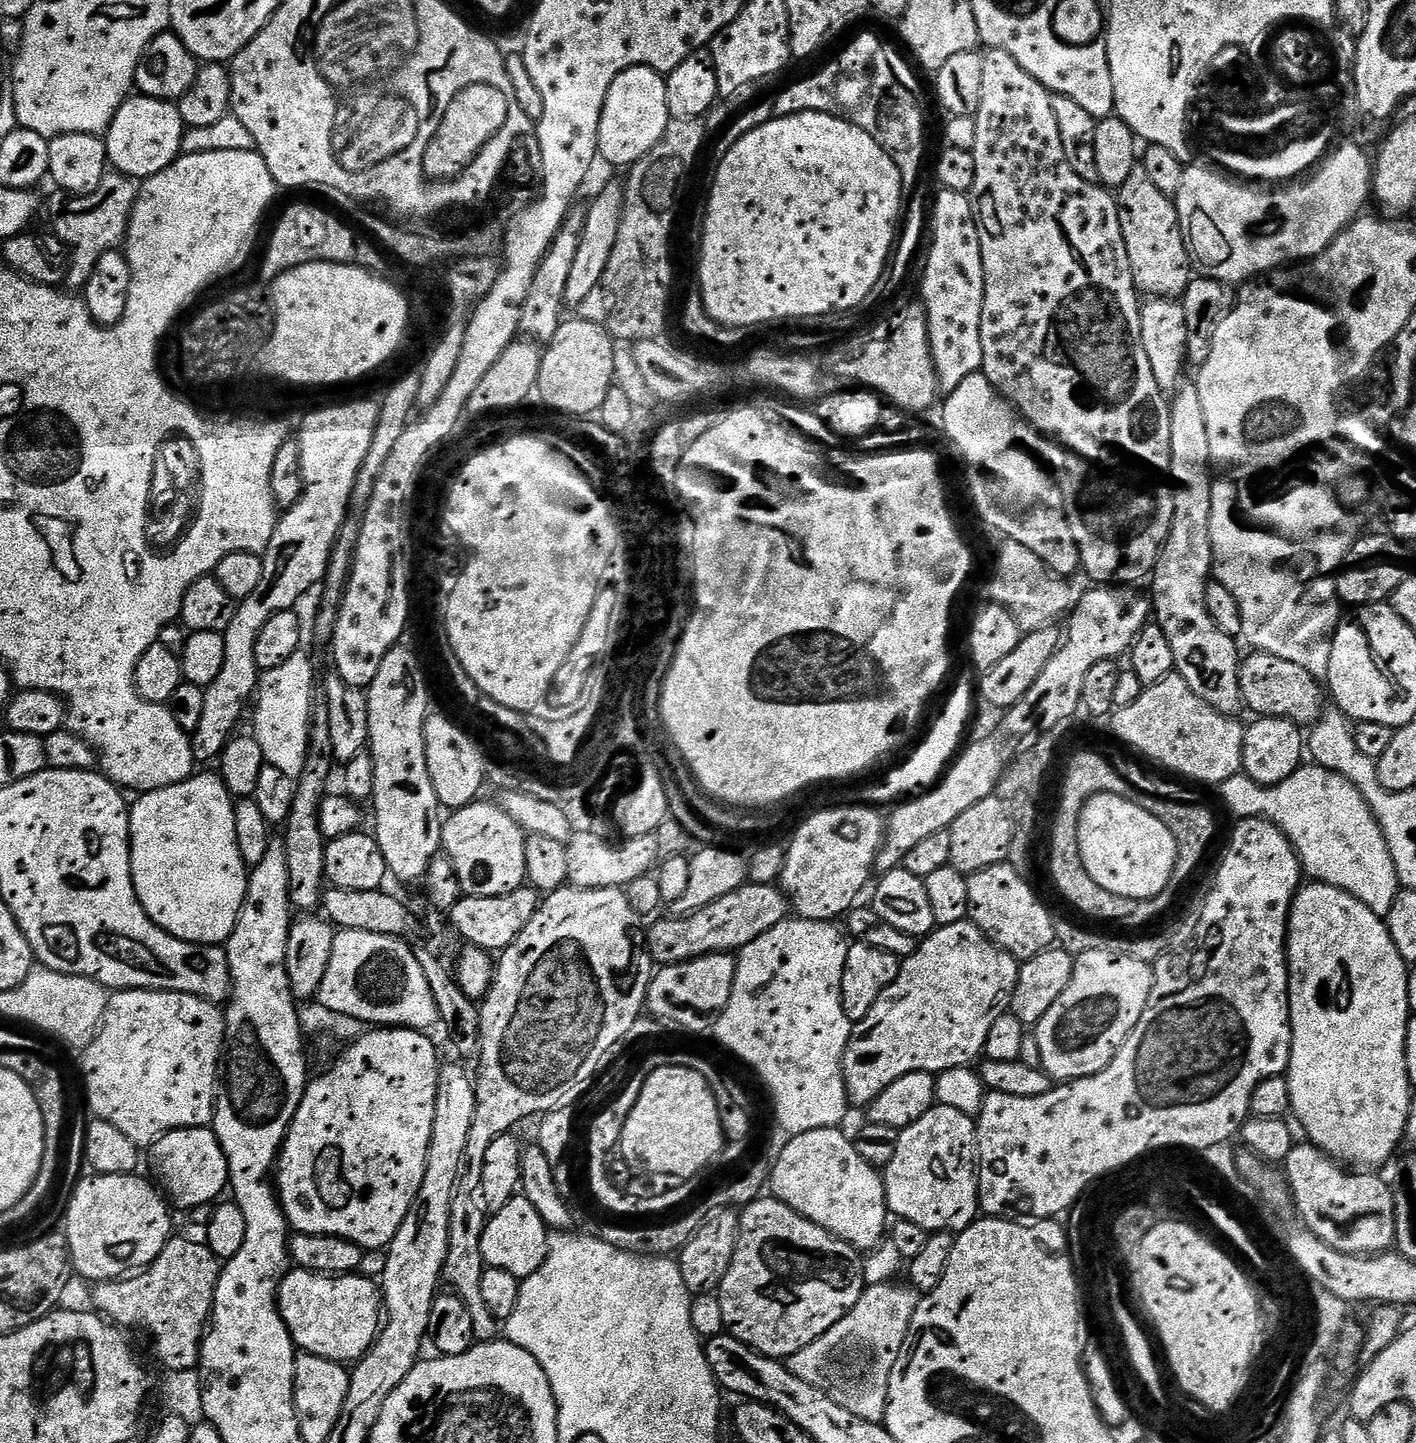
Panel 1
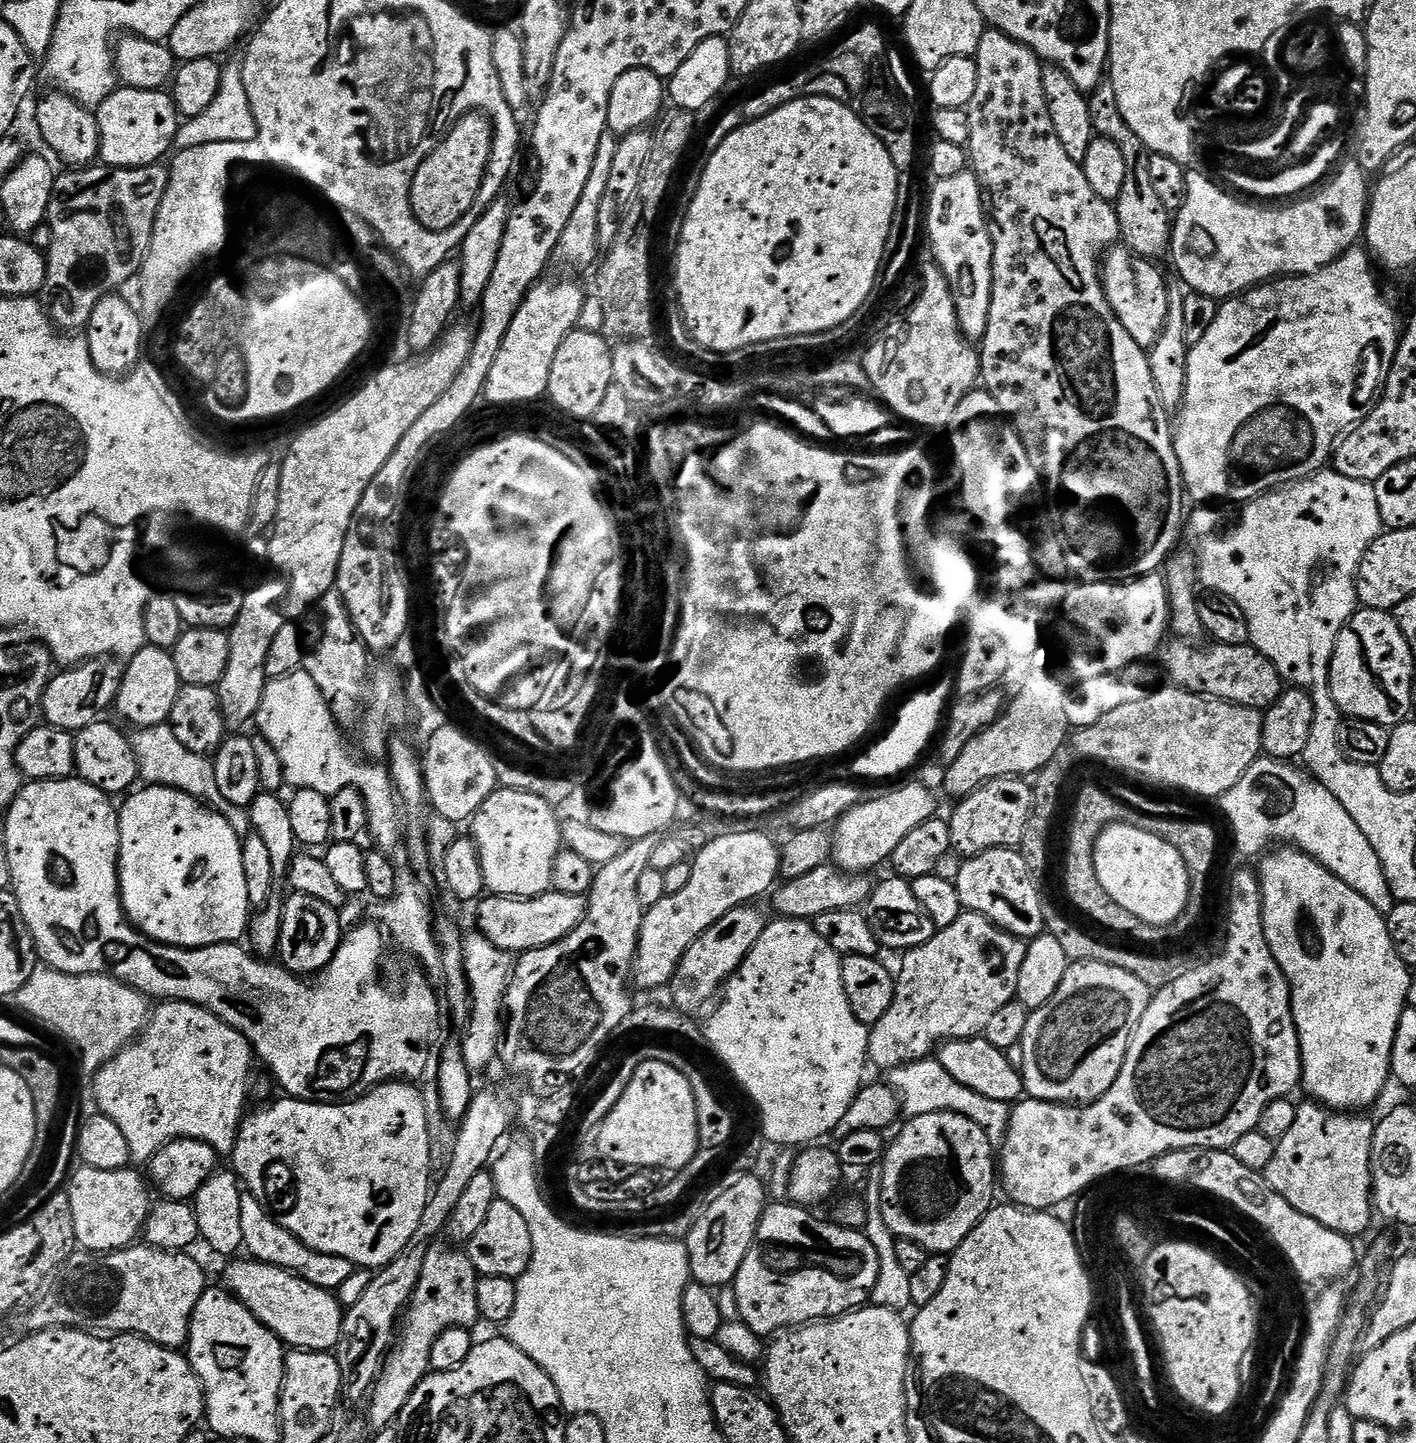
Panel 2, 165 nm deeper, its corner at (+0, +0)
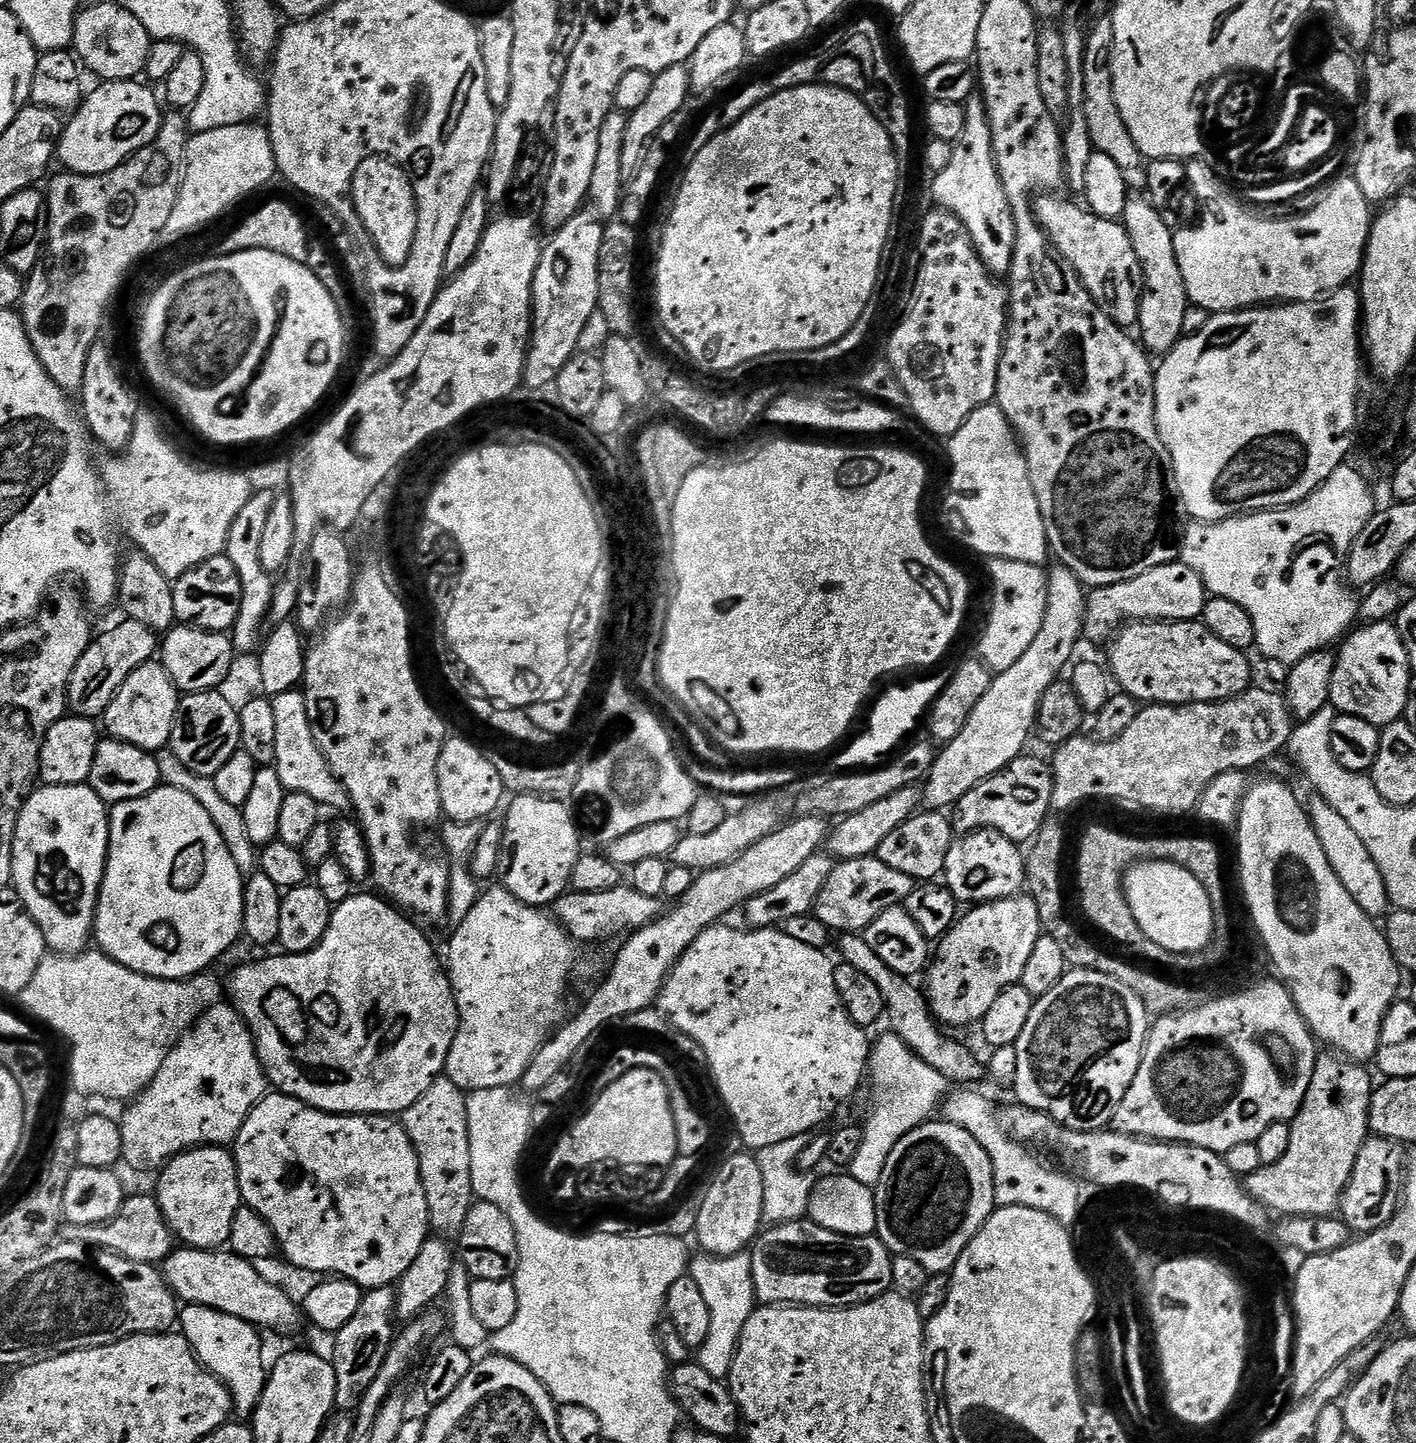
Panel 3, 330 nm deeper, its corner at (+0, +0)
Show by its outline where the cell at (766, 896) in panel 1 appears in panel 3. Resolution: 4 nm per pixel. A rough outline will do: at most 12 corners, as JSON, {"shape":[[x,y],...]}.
{"shape":[[874,854],[842,860],[814,914],[833,933],[860,934],[901,907],[910,874]]}

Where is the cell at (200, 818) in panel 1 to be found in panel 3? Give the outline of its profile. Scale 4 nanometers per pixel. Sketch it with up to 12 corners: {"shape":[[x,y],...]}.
{"shape":[[186,790],[111,805],[94,940],[159,980],[241,939],[245,873]]}

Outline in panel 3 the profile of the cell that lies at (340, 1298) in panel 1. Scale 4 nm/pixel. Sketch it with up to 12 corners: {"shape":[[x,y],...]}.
{"shape":[[177,1247],[177,1301],[288,1332],[302,1312],[253,1261]]}

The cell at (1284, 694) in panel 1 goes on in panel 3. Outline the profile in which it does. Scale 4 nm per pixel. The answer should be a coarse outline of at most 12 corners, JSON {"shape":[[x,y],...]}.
{"shape":[[1129,622],[1113,681],[1148,704],[1213,704],[1254,684],[1203,622]]}

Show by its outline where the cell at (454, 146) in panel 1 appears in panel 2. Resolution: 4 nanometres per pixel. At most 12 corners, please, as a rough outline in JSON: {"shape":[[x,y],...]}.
{"shape":[[468,112],[415,171],[412,214],[446,231],[473,208],[495,128]]}

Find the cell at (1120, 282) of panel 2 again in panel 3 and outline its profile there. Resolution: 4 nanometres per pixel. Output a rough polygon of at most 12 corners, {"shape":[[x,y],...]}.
{"shape":[[1056,196],[1036,221],[1103,312],[1140,318],[1144,275],[1130,234]]}

